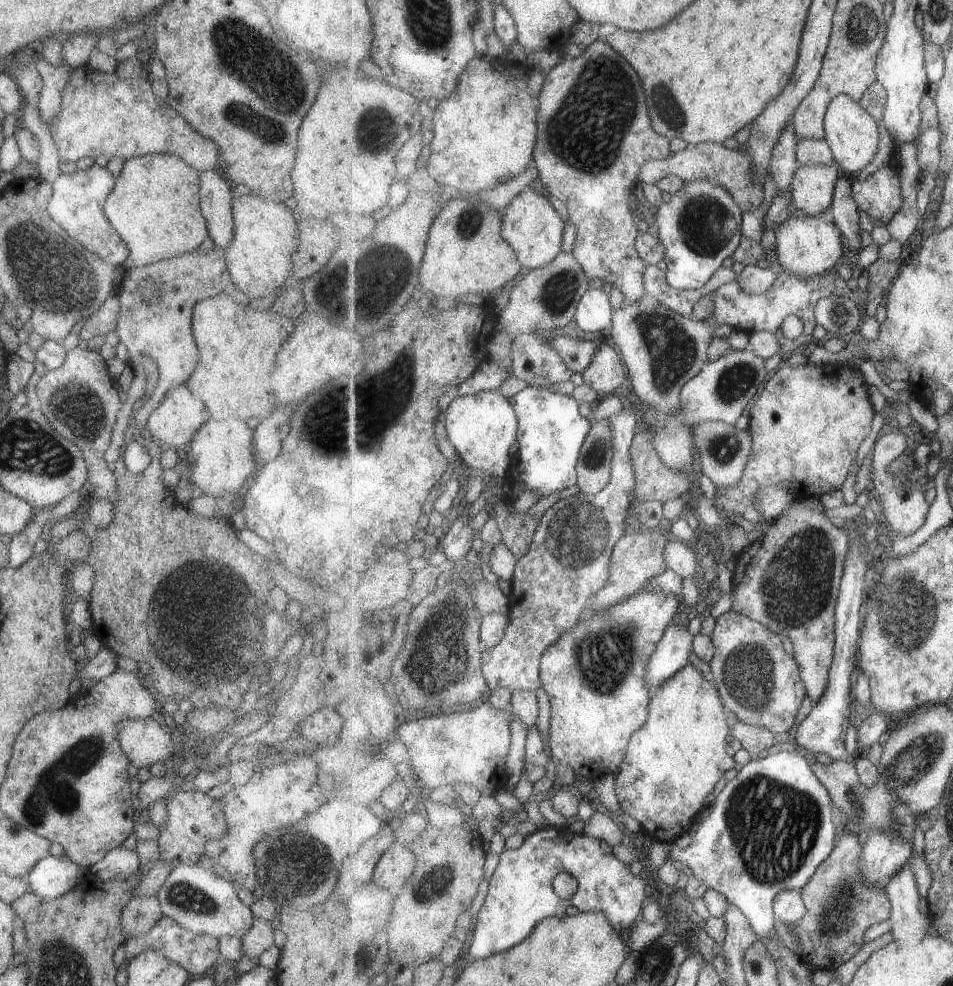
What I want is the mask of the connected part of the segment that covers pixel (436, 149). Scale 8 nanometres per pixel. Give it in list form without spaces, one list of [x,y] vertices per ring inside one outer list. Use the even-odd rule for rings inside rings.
[[[476,57],[468,64],[466,72],[461,76],[461,82],[459,88],[455,91],[455,94],[451,98],[443,99],[443,102],[439,104],[437,108],[437,114],[435,114],[435,130],[433,130],[435,136],[430,142],[430,154],[427,159],[426,167],[430,170],[431,176],[438,180],[441,186],[447,186],[460,190],[462,194],[477,194],[480,191],[486,189],[495,188],[499,184],[504,184],[513,178],[519,176],[523,172],[526,172],[533,164],[535,155],[535,146],[537,146],[538,140],[538,108],[539,102],[537,96],[531,96],[529,92],[529,76],[531,69],[525,64],[519,64],[512,61],[505,60],[504,58],[493,59],[489,57]]]

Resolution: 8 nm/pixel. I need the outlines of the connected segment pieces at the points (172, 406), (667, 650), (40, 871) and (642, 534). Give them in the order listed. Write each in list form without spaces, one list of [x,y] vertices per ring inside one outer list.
[[[185,384],[171,388],[163,401],[151,412],[147,418],[146,428],[151,439],[162,447],[171,447],[185,455],[186,447],[191,442],[191,436],[197,432],[197,428],[210,420],[210,413],[204,403],[186,388]]]
[[[674,621],[666,629],[663,639],[657,644],[657,649],[647,664],[645,682],[652,696],[681,668],[690,664],[691,652],[693,652],[693,634],[685,626],[679,626]]]
[[[65,854],[59,858],[45,856],[25,876],[27,891],[45,900],[58,898],[73,890],[83,880],[83,876],[88,874],[88,869],[77,866]]]
[[[655,530],[627,531],[617,542],[609,564],[609,580],[604,588],[601,588],[589,602],[588,611],[609,610],[611,606],[643,592],[647,588],[647,582],[654,576],[663,574],[669,569],[665,559],[665,550],[668,544],[668,536]]]

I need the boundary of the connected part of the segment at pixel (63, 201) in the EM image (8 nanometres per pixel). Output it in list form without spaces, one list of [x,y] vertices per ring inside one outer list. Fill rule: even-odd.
[[[93,164],[86,170],[75,170],[70,174],[61,173],[51,184],[51,198],[47,200],[47,213],[49,217],[87,252],[95,254],[99,260],[111,266],[122,266],[127,259],[127,246],[111,227],[103,214],[103,204],[107,194],[111,192],[114,181],[111,172],[105,167]]]

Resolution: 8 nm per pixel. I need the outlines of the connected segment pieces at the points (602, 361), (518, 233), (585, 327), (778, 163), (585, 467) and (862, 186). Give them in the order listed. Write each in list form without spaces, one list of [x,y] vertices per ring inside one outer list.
[[[602,342],[590,366],[584,371],[584,385],[593,388],[601,396],[611,396],[616,388],[627,384],[626,365],[622,354],[610,342]]]
[[[529,188],[521,192],[505,211],[502,236],[517,252],[521,266],[533,271],[551,264],[562,252],[566,221],[561,218],[553,202],[539,190]]]
[[[590,288],[585,292],[576,313],[576,323],[585,333],[599,335],[612,325],[613,312],[610,296],[601,288]]]
[[[793,120],[787,124],[783,136],[779,138],[775,152],[773,152],[773,160],[771,162],[770,174],[775,178],[778,190],[787,189],[792,192],[792,184],[800,163],[797,157],[798,140],[795,134],[795,124]]]
[[[610,418],[592,422],[593,428],[581,448],[577,476],[580,492],[595,496],[611,479],[613,428]]]
[[[896,153],[893,158],[894,163],[881,168],[864,181],[852,181],[853,196],[859,209],[865,211],[871,220],[881,220],[888,224],[903,204]]]

